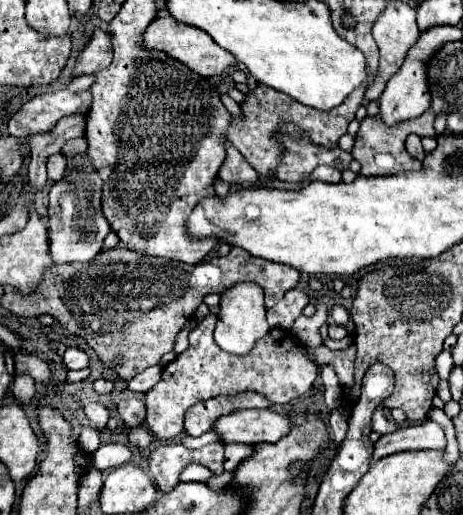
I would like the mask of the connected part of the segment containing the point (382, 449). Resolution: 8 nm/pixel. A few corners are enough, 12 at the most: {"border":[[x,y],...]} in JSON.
{"border":[[432,422],[402,426],[374,446],[374,460],[404,450],[444,450]]}

